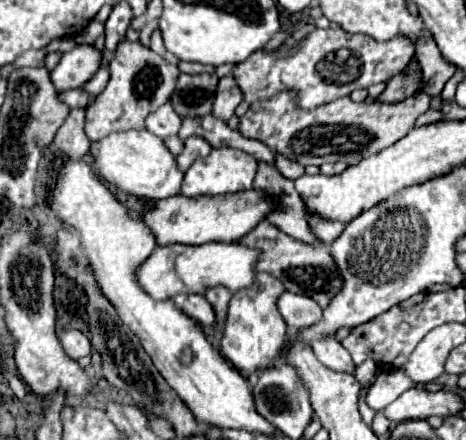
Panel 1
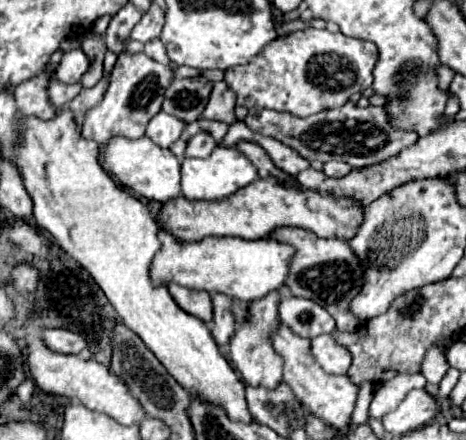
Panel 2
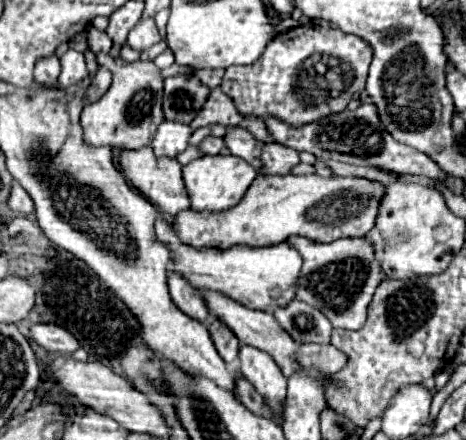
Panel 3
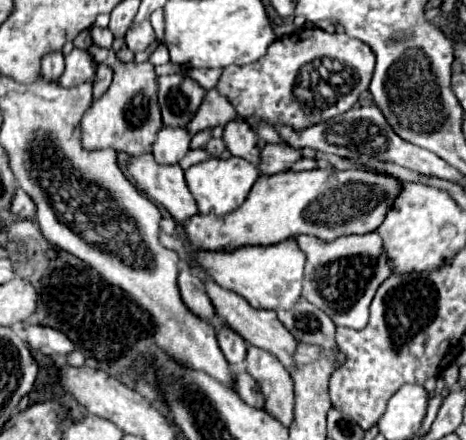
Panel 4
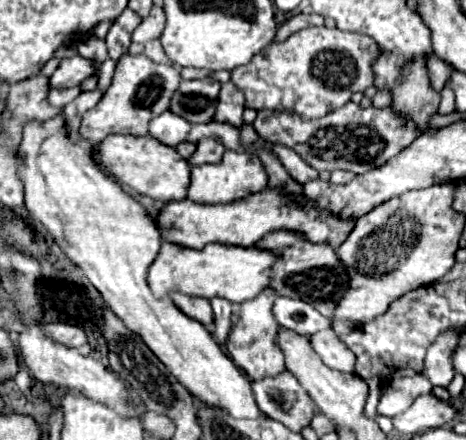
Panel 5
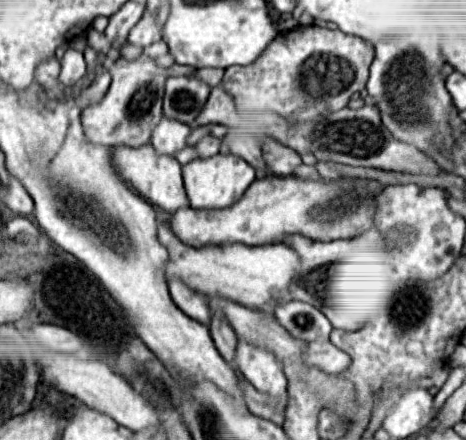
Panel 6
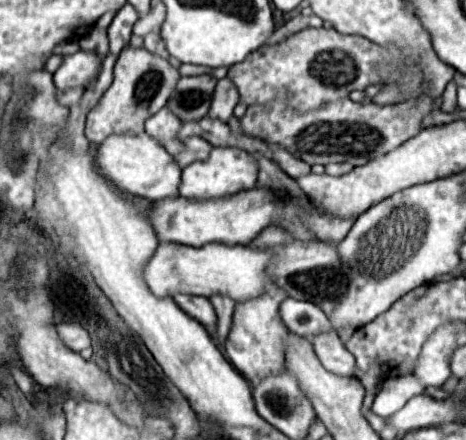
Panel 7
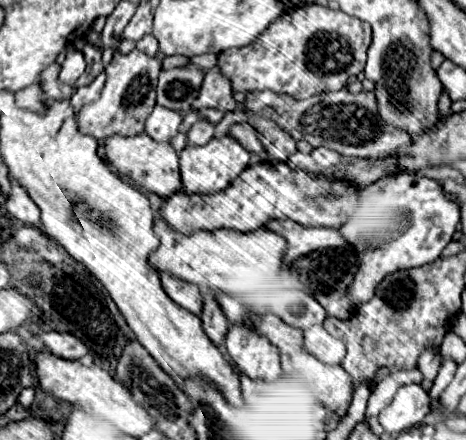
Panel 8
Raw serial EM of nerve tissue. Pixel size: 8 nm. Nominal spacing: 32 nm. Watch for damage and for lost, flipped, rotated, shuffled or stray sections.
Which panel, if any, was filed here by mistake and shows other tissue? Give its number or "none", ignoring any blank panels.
none

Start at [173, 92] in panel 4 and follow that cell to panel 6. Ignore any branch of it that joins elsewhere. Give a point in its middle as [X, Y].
[185, 98]

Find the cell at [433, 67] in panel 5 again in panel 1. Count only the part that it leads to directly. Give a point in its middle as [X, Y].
[437, 72]

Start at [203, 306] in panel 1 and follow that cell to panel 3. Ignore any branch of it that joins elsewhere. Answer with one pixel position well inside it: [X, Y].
[187, 298]

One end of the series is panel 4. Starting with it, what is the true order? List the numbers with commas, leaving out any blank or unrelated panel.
4, 3, 6, 8, 2, 5, 7, 1

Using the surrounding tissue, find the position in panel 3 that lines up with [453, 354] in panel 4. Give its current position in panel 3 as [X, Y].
[453, 353]

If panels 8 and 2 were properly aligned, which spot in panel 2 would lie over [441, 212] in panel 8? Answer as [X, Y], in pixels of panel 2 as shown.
[452, 221]

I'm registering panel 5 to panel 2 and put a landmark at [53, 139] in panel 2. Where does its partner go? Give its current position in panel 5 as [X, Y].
[47, 136]

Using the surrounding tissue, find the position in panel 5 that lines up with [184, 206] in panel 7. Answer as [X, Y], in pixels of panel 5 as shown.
[190, 207]

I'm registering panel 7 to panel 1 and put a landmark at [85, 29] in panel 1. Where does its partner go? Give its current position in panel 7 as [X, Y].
[89, 33]

